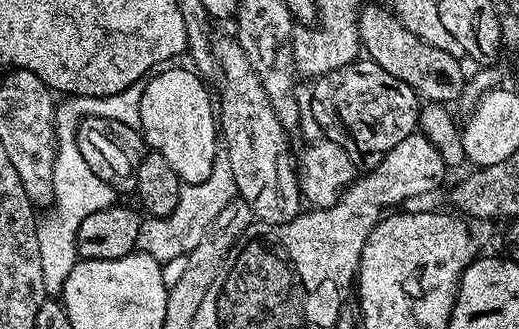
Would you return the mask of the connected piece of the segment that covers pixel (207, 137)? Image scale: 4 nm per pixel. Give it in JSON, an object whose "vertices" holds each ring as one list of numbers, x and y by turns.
{"vertices":[[174,66,155,71,145,83,140,131,153,151,164,154,168,166,176,170,183,184,200,184,212,174,214,157,220,152,216,104,210,101,210,92,197,71,170,67]]}

